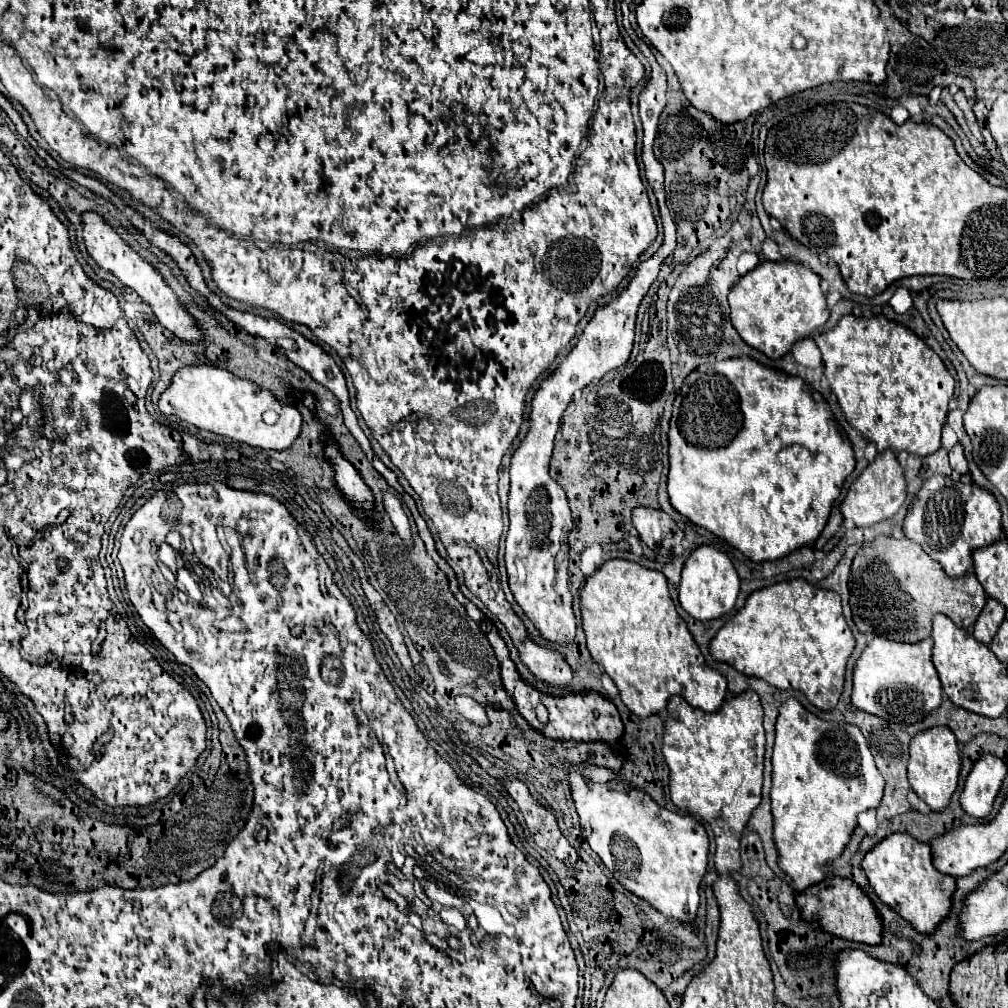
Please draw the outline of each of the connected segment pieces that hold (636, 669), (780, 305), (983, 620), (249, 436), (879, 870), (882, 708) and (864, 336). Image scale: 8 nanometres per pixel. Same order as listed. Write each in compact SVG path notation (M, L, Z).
M607 560L581 590L583 630L587 634L587 648L597 664L613 678L619 688L623 704L639 718L647 718L667 706L669 696L679 694L687 704L703 712L715 712L727 696L727 680L721 672L709 668L695 644L687 624L675 610L669 596L667 578L657 570L649 570L629 560Z
M761 262L741 276L729 292L731 322L735 330L749 346L761 350L765 356L773 360L785 356L797 340L807 338L829 320L825 294L819 282L819 276L799 262Z
M989 598L987 604L985 604L985 608L983 608L983 612L979 614L979 618L977 618L975 626L973 626L973 636L979 642L983 642L983 644L989 646L991 640L993 640L993 636L997 634L997 628L1001 626L1003 620L1005 620L1005 608L997 600Z
M185 366L159 398L159 410L173 414L201 430L227 436L263 450L285 450L301 432L301 414L295 406L279 402L269 390L255 382L237 378L217 366Z
M893 834L879 842L863 858L863 870L877 896L899 912L917 932L933 934L951 912L951 896L955 892L955 878L937 872L931 858L931 846L917 842L913 836Z
M875 636L865 646L853 668L851 704L863 712L897 724L915 724L929 712L937 710L943 700L943 688L931 662L931 646L931 638L925 638L917 644L907 644Z
M849 314L843 316L833 330L819 334L815 344L823 356L823 374L829 380L847 422L873 442L877 452L893 450L897 454L905 450L909 454L927 456L939 450L941 428L947 416L949 400L953 398L955 380L947 372L941 358L919 336L915 336L909 328L885 320L883 316L857 318Z

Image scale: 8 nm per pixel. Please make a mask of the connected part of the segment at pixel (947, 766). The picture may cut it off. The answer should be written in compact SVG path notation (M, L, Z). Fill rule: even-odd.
M935 726L931 730L923 730L913 736L911 740L911 756L907 766L907 778L911 790L931 808L931 810L943 810L951 794L957 788L957 778L961 770L961 758L955 734L945 726Z

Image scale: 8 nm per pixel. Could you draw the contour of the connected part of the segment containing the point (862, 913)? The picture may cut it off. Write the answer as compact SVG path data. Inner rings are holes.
M829 876L813 886L809 886L807 892L799 892L795 896L795 902L801 910L801 918L805 922L817 920L825 930L831 934L853 940L853 942L863 942L863 944L879 944L881 942L881 916L877 916L877 910L873 908L873 902L869 896L853 884L849 878L841 876Z

